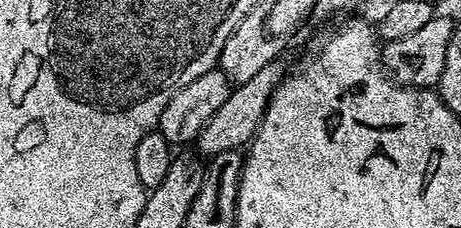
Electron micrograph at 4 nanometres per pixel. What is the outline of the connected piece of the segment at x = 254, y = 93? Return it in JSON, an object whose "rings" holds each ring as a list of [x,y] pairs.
{"rings":[[[280,60],[272,61],[267,67],[261,68],[252,79],[247,79],[247,83],[230,88],[223,107],[219,107],[219,111],[215,111],[215,115],[211,115],[211,119],[205,124],[201,134],[197,136],[195,149],[198,149],[196,152],[202,158],[212,159],[223,151],[240,150],[242,147],[248,146],[257,133],[257,127],[261,124],[263,115],[267,111],[274,89],[287,76],[287,69],[284,69],[281,64]]]}

